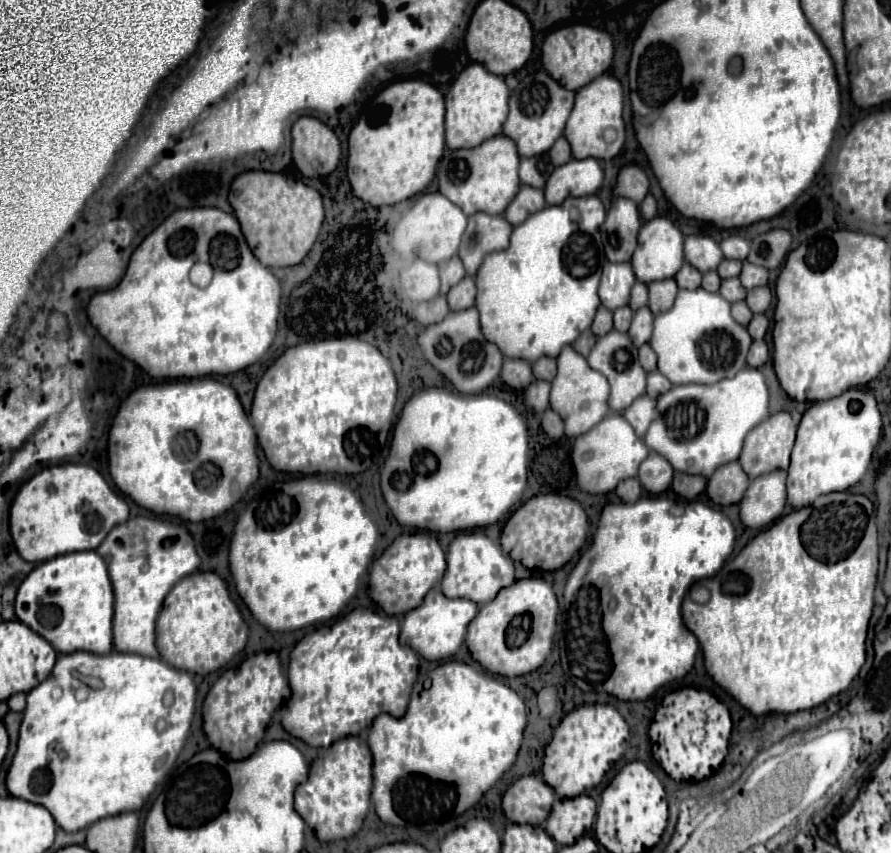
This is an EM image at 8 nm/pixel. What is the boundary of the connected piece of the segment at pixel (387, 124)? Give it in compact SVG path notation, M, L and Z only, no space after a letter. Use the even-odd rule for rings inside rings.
M403 80L377 94L349 134L347 178L357 198L371 206L389 206L423 192L443 156L443 116L443 96L427 82Z

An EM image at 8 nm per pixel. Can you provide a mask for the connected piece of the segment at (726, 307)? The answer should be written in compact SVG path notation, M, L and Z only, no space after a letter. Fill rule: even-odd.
M703 288L697 290L679 290L675 304L665 314L657 314L653 322L653 336L651 348L659 358L659 372L665 374L671 384L713 384L721 378L731 378L741 368L745 368L745 356L751 346L751 336L745 326L737 324L731 318L731 304L721 298L719 292L705 292Z

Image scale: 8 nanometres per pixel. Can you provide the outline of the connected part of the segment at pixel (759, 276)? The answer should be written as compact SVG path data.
M743 262L743 272L739 276L741 284L745 286L745 290L753 290L757 286L765 286L767 284L767 270L761 266L753 266L751 262Z

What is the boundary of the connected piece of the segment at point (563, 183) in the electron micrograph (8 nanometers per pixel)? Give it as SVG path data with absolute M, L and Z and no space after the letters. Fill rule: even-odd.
M573 158L565 166L553 170L545 186L545 200L547 204L561 204L569 196L589 196L599 190L601 182L603 170L595 158Z

